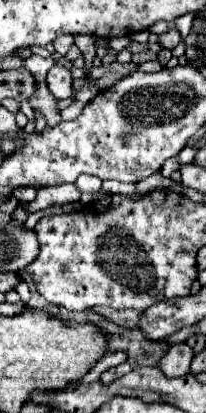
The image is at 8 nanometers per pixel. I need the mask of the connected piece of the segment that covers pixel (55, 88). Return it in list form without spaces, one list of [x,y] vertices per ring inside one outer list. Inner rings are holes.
[[[53,65],[49,69],[47,83],[49,83],[49,91],[57,99],[69,99],[73,95],[73,77],[71,77],[69,69],[65,69],[61,65]]]

